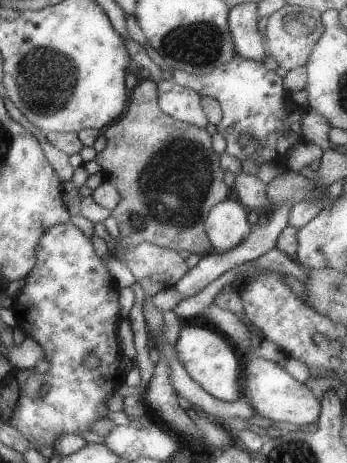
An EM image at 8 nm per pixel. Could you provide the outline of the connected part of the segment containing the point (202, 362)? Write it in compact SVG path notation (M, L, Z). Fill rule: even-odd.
M195 325L182 327L173 346L177 359L185 368L187 375L203 388L205 392L212 395L215 399L224 402L233 402L239 396L241 391L237 391L241 386L241 369L239 361L235 356L234 346L225 336L220 337L215 331L207 327L198 327Z

